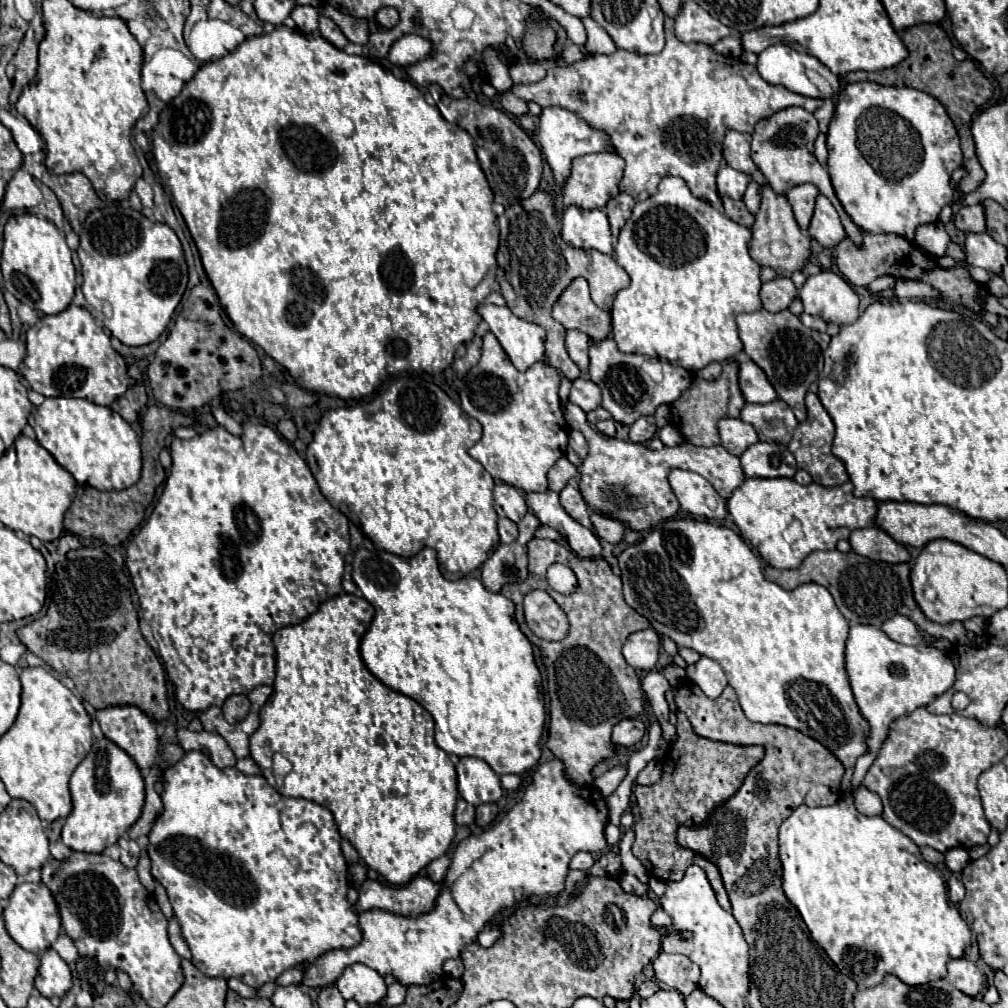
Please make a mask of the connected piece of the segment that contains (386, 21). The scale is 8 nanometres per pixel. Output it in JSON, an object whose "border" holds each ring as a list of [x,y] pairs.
{"border":[[[382,8],[376,16],[376,20],[380,22],[380,26],[384,28],[394,28],[398,24],[398,12],[394,8]]]}

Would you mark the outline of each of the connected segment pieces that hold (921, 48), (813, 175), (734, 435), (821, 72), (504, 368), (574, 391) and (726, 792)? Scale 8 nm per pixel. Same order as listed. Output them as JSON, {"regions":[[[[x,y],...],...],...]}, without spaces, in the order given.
{"regions":[[[[916,24],[910,26],[902,32],[902,40],[910,50],[910,56],[906,60],[902,60],[900,64],[896,64],[896,68],[886,68],[880,72],[848,72],[842,76],[842,82],[852,84],[852,82],[860,82],[860,80],[872,80],[878,84],[900,84],[900,86],[910,86],[910,88],[918,88],[922,92],[928,92],[930,96],[934,96],[936,100],[940,100],[940,104],[946,108],[948,116],[952,118],[958,136],[960,136],[960,146],[964,152],[964,168],[966,168],[966,176],[960,180],[960,190],[964,194],[976,190],[984,180],[984,170],[976,158],[974,152],[974,140],[970,134],[970,122],[974,112],[978,110],[978,106],[970,106],[970,100],[990,100],[994,94],[992,82],[982,76],[982,72],[972,64],[972,60],[962,60],[958,62],[952,56],[952,42],[946,36],[946,32],[938,26],[938,24]]],[[[784,108],[776,114],[772,114],[770,118],[764,118],[756,124],[750,146],[752,146],[752,160],[754,164],[760,168],[760,172],[766,176],[768,184],[772,186],[772,190],[776,194],[786,194],[790,188],[810,182],[816,184],[824,196],[830,198],[830,202],[836,206],[836,210],[840,212],[840,220],[844,224],[846,236],[860,248],[862,246],[862,234],[860,230],[852,224],[852,220],[848,218],[848,214],[842,210],[842,204],[838,202],[832,184],[830,184],[830,176],[826,172],[826,168],[816,160],[814,156],[814,142],[818,136],[818,122],[816,118],[806,112],[804,108]]],[[[722,418],[718,422],[718,432],[722,438],[722,446],[732,454],[732,456],[742,456],[744,450],[752,444],[758,442],[756,430],[742,422],[740,418]]],[[[772,44],[768,46],[766,50],[762,50],[758,54],[758,62],[756,62],[756,70],[758,74],[770,82],[770,84],[780,84],[784,88],[788,88],[790,92],[796,92],[796,94],[802,94],[802,96],[810,96],[810,98],[826,98],[820,88],[808,78],[808,70],[814,70],[818,76],[822,76],[830,86],[832,86],[832,94],[838,94],[840,92],[840,82],[838,82],[838,76],[832,74],[818,58],[810,56],[810,54],[802,54],[802,52],[796,52],[794,48],[786,46],[786,44]]],[[[492,332],[484,336],[484,348],[480,362],[468,372],[466,376],[466,388],[460,392],[462,408],[468,416],[476,418],[484,434],[482,438],[468,450],[468,454],[478,460],[492,478],[498,478],[522,492],[544,492],[546,490],[546,474],[556,464],[560,456],[566,454],[568,444],[568,424],[562,414],[560,398],[558,398],[558,386],[560,386],[560,374],[554,368],[548,368],[542,362],[536,362],[526,372],[518,372],[514,364],[510,362],[508,354],[496,340]]],[[[578,378],[572,382],[570,388],[570,398],[572,404],[576,404],[578,408],[582,408],[584,412],[596,410],[600,406],[600,388],[596,384],[592,384],[592,380],[588,378]]],[[[678,712],[676,716],[676,740],[672,742],[670,754],[664,760],[662,778],[656,784],[634,788],[640,818],[632,824],[636,832],[632,852],[644,864],[648,874],[662,882],[676,882],[682,878],[684,868],[698,864],[706,872],[710,886],[716,892],[718,904],[724,910],[730,910],[730,900],[720,880],[718,868],[692,850],[680,848],[676,844],[676,830],[680,826],[680,820],[690,820],[690,824],[704,824],[708,820],[708,814],[718,804],[728,800],[728,796],[732,796],[740,788],[750,768],[754,768],[764,758],[764,746],[736,746],[702,738],[692,730],[684,712]]]]}

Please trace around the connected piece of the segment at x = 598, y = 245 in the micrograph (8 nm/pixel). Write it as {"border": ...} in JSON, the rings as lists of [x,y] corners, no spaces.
{"border":[[[576,206],[566,208],[562,218],[562,238],[572,248],[614,254],[610,224],[602,210],[582,210]]]}

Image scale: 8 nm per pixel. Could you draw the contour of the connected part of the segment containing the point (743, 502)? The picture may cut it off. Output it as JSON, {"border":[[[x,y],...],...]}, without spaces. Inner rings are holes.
{"border":[[[746,478],[726,506],[742,538],[760,552],[766,564],[780,570],[798,568],[810,552],[836,548],[836,542],[848,540],[852,530],[872,526],[878,512],[874,498],[856,498],[852,494],[852,482],[824,488],[814,482],[800,486],[792,478]],[[792,520],[802,522],[804,538],[790,544],[782,538],[782,532]]]}

